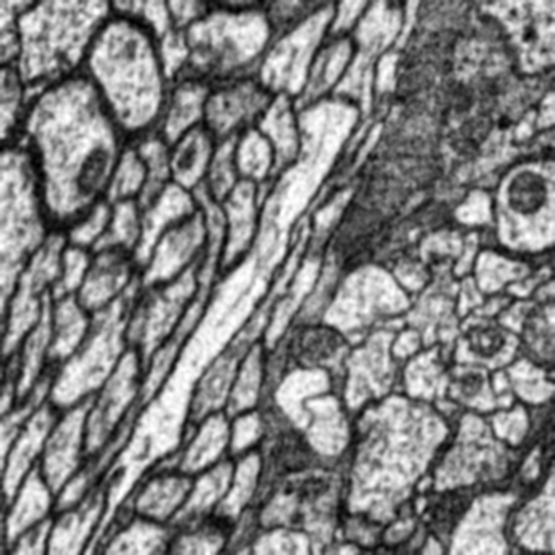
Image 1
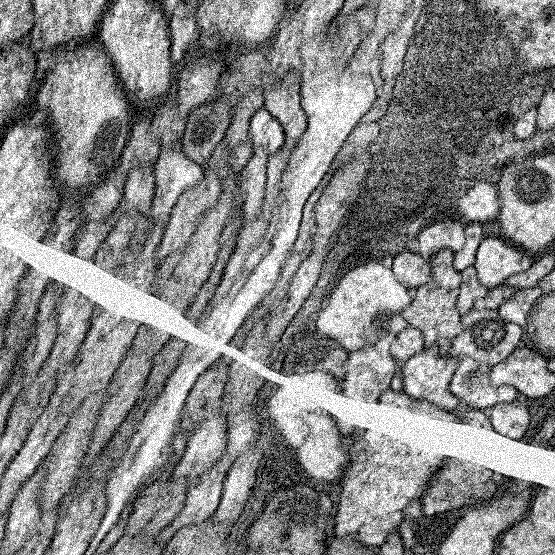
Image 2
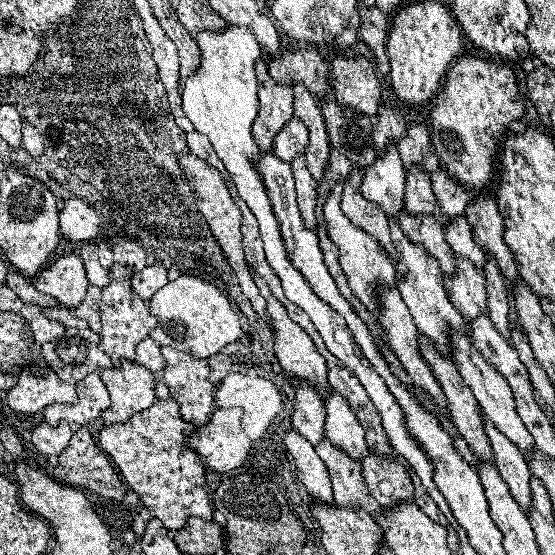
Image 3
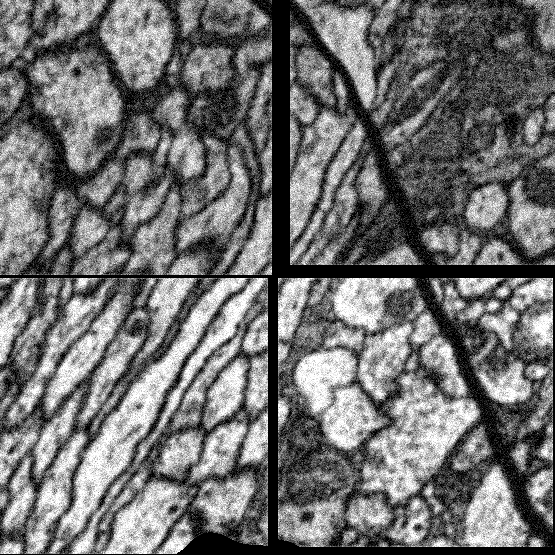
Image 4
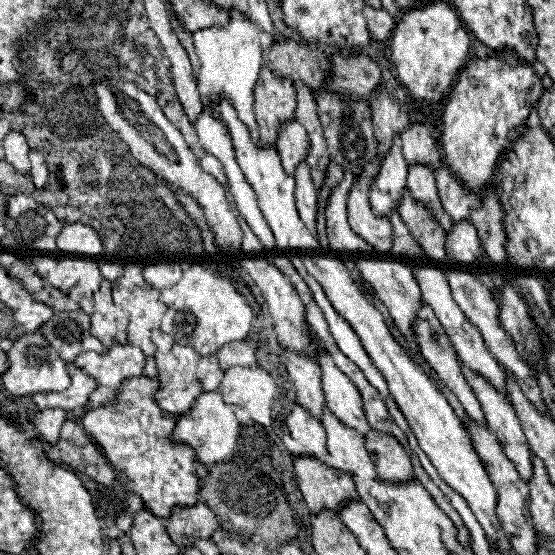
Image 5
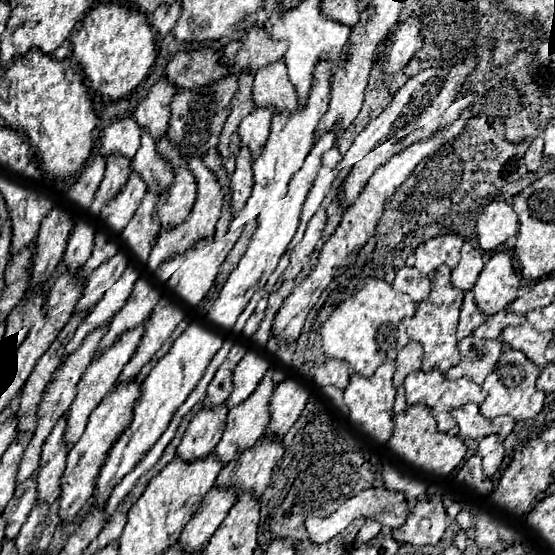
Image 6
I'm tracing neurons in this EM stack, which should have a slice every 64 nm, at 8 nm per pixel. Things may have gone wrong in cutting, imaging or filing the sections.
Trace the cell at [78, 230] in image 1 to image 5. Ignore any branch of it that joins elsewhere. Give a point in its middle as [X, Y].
[457, 203]

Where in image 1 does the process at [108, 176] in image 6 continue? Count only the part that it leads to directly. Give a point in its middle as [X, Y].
[124, 231]

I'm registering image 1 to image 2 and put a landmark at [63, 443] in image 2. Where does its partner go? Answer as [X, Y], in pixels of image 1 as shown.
[70, 422]

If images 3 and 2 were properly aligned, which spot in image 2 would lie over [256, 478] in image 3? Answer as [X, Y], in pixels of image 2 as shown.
[294, 488]

